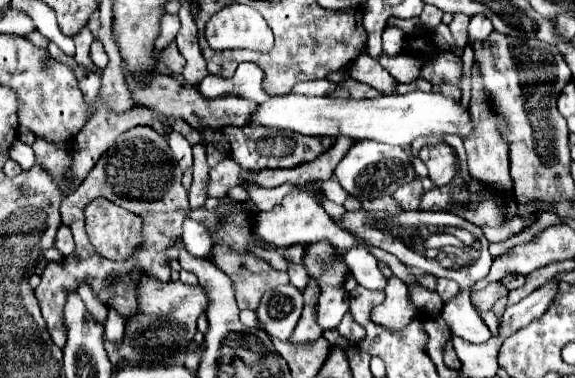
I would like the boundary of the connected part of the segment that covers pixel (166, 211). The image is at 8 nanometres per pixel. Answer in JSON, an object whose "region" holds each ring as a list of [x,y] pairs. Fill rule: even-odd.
{"region":[[[136,126],[124,132],[98,160],[98,164],[90,170],[84,178],[80,188],[76,188],[70,196],[62,200],[60,214],[62,224],[66,224],[76,240],[76,250],[64,258],[64,262],[50,262],[42,272],[42,282],[36,288],[36,298],[42,308],[42,316],[48,324],[50,336],[56,346],[64,348],[66,344],[66,328],[62,324],[62,308],[68,296],[68,290],[76,288],[82,280],[90,280],[94,294],[108,306],[114,306],[122,312],[124,318],[130,318],[136,312],[136,286],[142,274],[158,278],[160,282],[170,280],[170,258],[164,250],[168,250],[176,240],[182,238],[182,222],[188,214],[188,192],[180,184],[182,170],[166,142],[166,138],[154,132],[150,126]],[[106,190],[140,190],[140,200],[128,200],[118,194],[118,202],[124,204],[132,212],[144,220],[144,244],[124,262],[112,262],[102,256],[92,256],[92,244],[86,238],[84,230],[84,206],[90,204],[94,198],[104,196]],[[136,206],[136,208],[130,208]]]}

